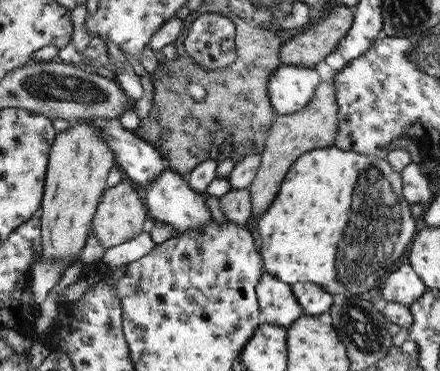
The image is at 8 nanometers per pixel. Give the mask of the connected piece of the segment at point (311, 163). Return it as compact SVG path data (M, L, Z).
M334 145L303 154L290 169L287 181L283 181L283 193L275 199L275 205L253 224L260 237L265 273L289 285L298 282L319 285L331 295L352 297L375 290L377 281L391 273L391 265L403 257L417 231L411 204L403 201L401 177L385 158L341 150Z

